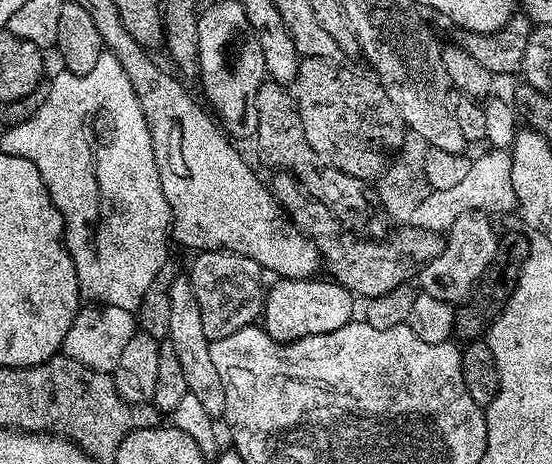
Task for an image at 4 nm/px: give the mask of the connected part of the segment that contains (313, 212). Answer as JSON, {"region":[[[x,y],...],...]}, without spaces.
{"region":[[[280,172],[276,176],[270,187],[293,227],[316,244],[325,269],[340,268],[334,273],[336,283],[344,285],[357,297],[384,295],[391,288],[415,281],[424,265],[429,264],[444,248],[441,233],[411,226],[397,227],[397,232],[390,233],[388,240],[359,240],[355,231],[349,230],[337,220],[332,212],[326,210],[326,206],[322,206],[322,202],[308,195],[291,175]]]}

